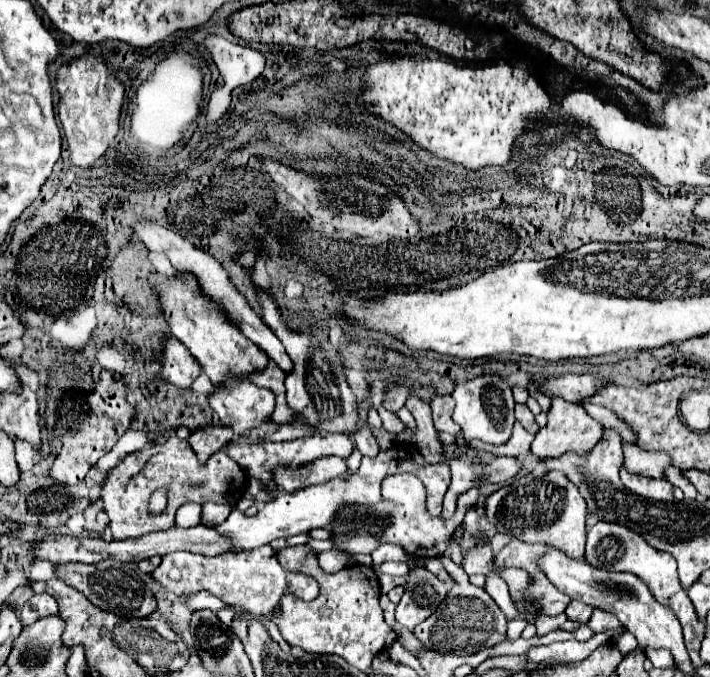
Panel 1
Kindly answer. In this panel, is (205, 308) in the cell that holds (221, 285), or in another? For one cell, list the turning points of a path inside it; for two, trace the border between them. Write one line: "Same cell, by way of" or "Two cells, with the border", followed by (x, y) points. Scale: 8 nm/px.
Two cells, with the border (195, 275), (208, 298), (214, 299), (214, 302), (219, 302), (232, 319)

